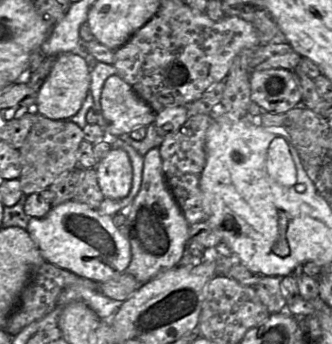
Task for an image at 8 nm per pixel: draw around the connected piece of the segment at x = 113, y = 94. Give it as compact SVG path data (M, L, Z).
M117 74L111 75L104 83L101 94L102 115L106 121L104 132L107 136L129 135L137 127L147 127L156 120L156 112L132 87Z

